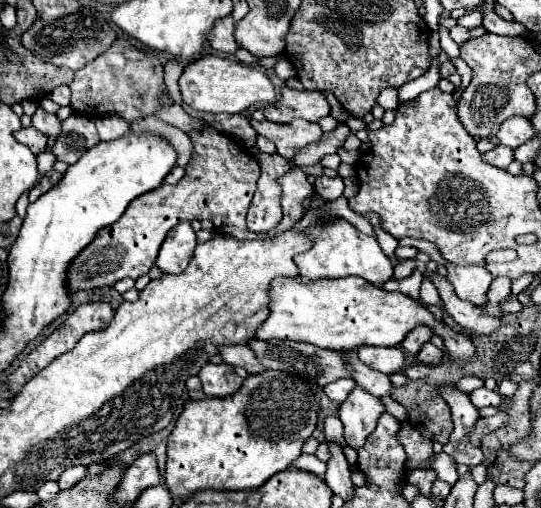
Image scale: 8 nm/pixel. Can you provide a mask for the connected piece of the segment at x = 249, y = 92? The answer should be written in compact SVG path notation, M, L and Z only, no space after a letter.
M203 55L189 63L179 77L179 89L185 103L193 103L193 109L211 113L241 113L257 101L275 103L275 89L265 73L219 55Z

